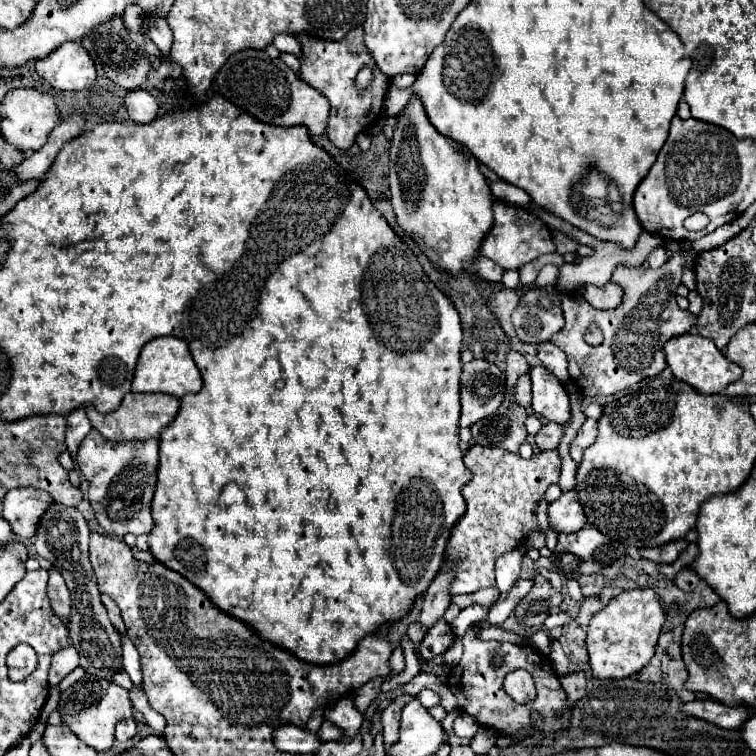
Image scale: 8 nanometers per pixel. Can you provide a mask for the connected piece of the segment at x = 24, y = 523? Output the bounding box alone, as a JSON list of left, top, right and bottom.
[3,487,53,539]

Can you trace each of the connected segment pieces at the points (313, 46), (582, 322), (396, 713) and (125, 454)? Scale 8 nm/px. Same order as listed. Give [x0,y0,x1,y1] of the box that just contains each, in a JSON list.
[[295,27,389,149],[551,243,697,397],[381,699,403,750],[77,429,159,537]]

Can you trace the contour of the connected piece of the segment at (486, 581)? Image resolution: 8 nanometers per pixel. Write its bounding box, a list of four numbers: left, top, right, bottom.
[445,445,561,595]

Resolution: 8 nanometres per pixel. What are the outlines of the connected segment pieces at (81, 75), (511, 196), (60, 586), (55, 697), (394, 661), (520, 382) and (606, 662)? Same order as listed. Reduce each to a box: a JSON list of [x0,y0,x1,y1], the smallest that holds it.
[[35,41,95,91],[491,181,529,207],[47,569,71,621],[39,688,60,725],[391,645,405,673],[515,375,531,409],[587,589,665,679]]

